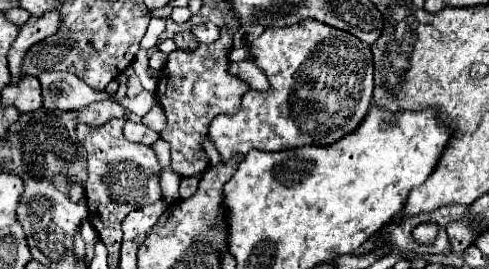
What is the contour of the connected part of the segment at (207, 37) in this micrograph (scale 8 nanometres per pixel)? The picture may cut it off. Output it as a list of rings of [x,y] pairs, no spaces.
[[[210,21],[192,27],[192,33],[194,33],[194,37],[196,37],[200,43],[206,43],[206,45],[208,45],[208,43],[214,43],[216,39],[220,39],[220,29],[218,29],[214,23],[210,23]]]

